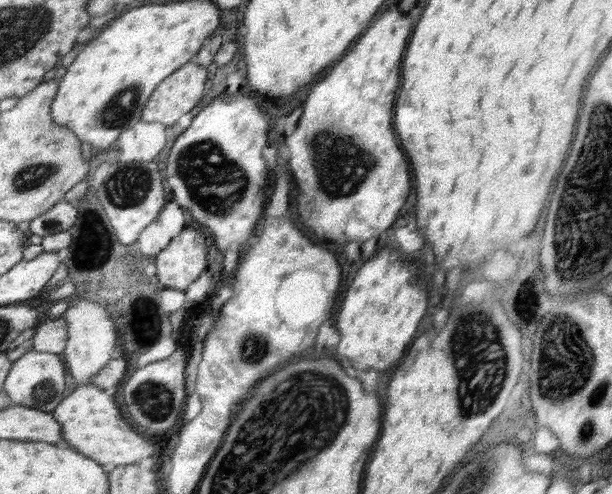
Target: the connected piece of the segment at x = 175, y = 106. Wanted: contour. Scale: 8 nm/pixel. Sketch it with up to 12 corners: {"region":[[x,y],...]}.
{"region":[[188,61],[152,91],[141,120],[176,124],[203,98]]}

